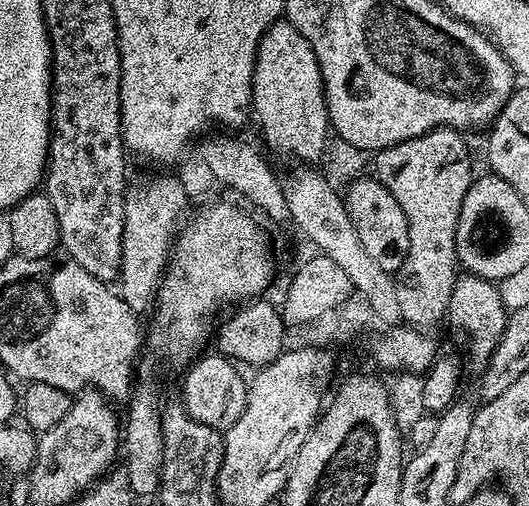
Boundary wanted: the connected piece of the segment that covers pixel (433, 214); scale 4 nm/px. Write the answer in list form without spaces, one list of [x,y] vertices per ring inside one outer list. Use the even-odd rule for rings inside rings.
[[[449,128],[430,130],[424,136],[404,140],[395,146],[389,146],[373,155],[374,170],[379,182],[396,196],[396,204],[404,208],[408,220],[408,256],[402,267],[394,274],[396,297],[400,300],[402,322],[415,328],[430,328],[447,317],[452,300],[454,286],[460,277],[458,253],[456,252],[456,224],[460,220],[460,204],[470,183],[476,177],[476,170],[470,167],[470,150],[461,133]]]

